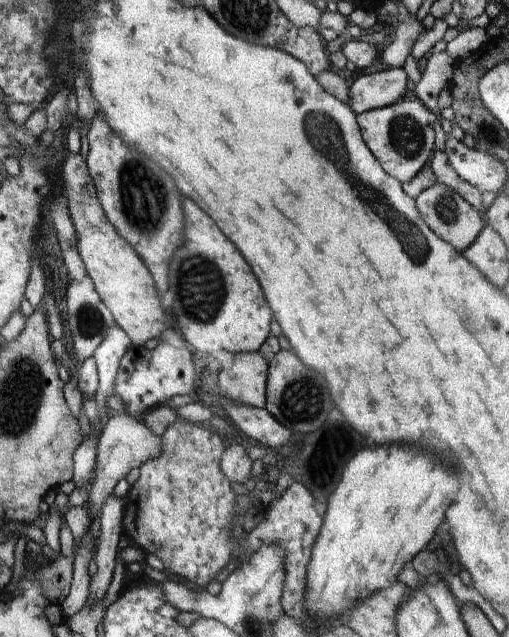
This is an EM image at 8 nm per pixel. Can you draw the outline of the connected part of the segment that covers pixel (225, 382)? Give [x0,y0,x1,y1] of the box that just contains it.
[219,351,269,409]

